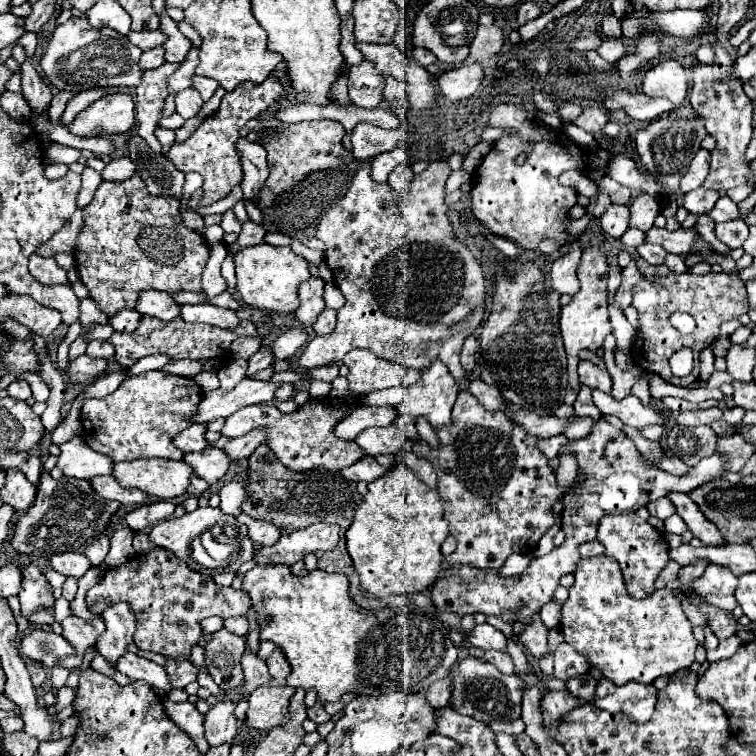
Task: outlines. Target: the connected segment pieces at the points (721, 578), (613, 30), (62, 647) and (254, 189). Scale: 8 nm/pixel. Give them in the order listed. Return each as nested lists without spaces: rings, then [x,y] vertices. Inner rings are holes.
[[[710,564],[706,572],[692,584],[694,592],[698,592],[708,604],[720,606],[720,610],[732,612],[736,606],[734,590],[736,590],[738,578],[728,572],[724,566]]]
[[[614,16],[604,18],[604,20],[602,20],[602,32],[604,32],[608,38],[620,38],[620,36],[622,36],[620,20],[614,18]]]
[[[32,628],[28,634],[24,634],[24,640],[20,642],[20,652],[24,652],[24,656],[30,660],[42,662],[44,666],[54,666],[60,658],[74,654],[74,648],[64,636],[44,632],[42,628]]]
[[[240,138],[238,152],[240,152],[240,160],[242,160],[242,170],[244,170],[244,180],[240,184],[244,190],[244,200],[256,202],[258,192],[260,192],[262,184],[266,184],[266,178],[268,178],[266,150],[258,142]]]

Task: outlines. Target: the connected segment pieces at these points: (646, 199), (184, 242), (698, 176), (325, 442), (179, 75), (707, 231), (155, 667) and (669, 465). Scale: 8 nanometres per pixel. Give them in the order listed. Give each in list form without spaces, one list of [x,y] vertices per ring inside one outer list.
[[[640,194],[630,204],[630,226],[640,230],[650,230],[654,224],[654,218],[660,214],[660,204],[656,196]]]
[[[134,174],[124,182],[104,180],[92,202],[82,208],[84,228],[76,240],[74,260],[80,282],[90,290],[90,298],[106,316],[116,316],[120,310],[134,310],[138,304],[138,292],[142,290],[166,290],[170,294],[180,294],[186,290],[202,292],[200,274],[208,260],[210,246],[202,234],[184,226],[180,218],[180,202],[170,196],[152,196],[146,192],[142,178]]]
[[[700,148],[698,154],[694,156],[694,160],[690,162],[690,168],[688,168],[686,176],[682,178],[680,190],[690,192],[690,190],[698,188],[704,182],[704,178],[708,176],[708,170],[710,170],[710,152]]]
[[[322,398],[318,402],[306,402],[304,406],[300,406],[290,414],[282,414],[272,404],[246,406],[226,418],[226,424],[220,434],[228,438],[238,438],[258,426],[266,426],[268,428],[266,444],[274,450],[280,462],[286,464],[286,468],[296,472],[308,472],[316,468],[340,470],[358,462],[364,456],[364,452],[358,448],[356,442],[338,440],[332,434],[334,426],[350,412],[350,408],[354,408],[354,398]]]
[[[192,46],[190,52],[186,54],[186,60],[184,60],[184,62],[180,64],[180,68],[168,78],[168,90],[170,90],[170,94],[172,94],[172,92],[180,92],[180,90],[192,86],[190,80],[192,80],[192,76],[194,76],[196,64],[198,64],[198,52],[200,52],[200,48]]]
[[[708,214],[699,216],[697,221],[695,228],[698,230],[702,239],[710,243],[718,252],[730,253],[731,250],[716,237],[714,220],[712,220]]]
[[[132,652],[124,654],[122,660],[118,660],[116,670],[126,674],[130,680],[144,680],[144,682],[148,682],[154,688],[164,690],[164,692],[170,692],[174,688],[170,684],[170,676],[166,676],[164,666],[160,666],[148,658],[142,658],[138,654],[132,654]]]
[[[666,456],[666,458],[658,464],[658,468],[666,470],[666,472],[670,472],[670,474],[674,474],[674,476],[684,476],[684,474],[690,470],[690,466],[682,464],[682,460],[678,460],[676,456],[674,456],[674,458],[668,458],[668,456]]]

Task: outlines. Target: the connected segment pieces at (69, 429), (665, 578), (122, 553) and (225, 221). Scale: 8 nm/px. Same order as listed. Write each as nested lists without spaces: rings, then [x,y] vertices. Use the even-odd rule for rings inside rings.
[[[78,394],[72,402],[72,408],[68,412],[68,416],[64,418],[64,422],[60,422],[60,426],[52,432],[52,444],[64,444],[76,436],[80,436],[82,432],[82,426],[80,426],[80,408],[82,408],[82,402],[84,402],[84,396]]]
[[[670,560],[668,564],[666,564],[666,568],[660,572],[660,578],[658,578],[658,582],[656,582],[656,588],[664,588],[670,580],[676,580],[676,576],[678,576],[678,570],[680,570],[682,566],[678,564],[678,562],[674,562],[674,560]]]
[[[122,528],[118,530],[110,542],[110,552],[106,554],[102,566],[104,568],[116,568],[116,566],[122,566],[130,560],[130,556],[134,554],[134,548],[132,548],[132,538],[134,538],[134,532],[130,528]]]
[[[232,210],[224,212],[220,226],[222,226],[222,230],[224,230],[226,234],[230,234],[230,232],[234,232],[234,230],[240,230],[240,222],[238,222],[238,218],[234,216],[234,212],[232,212]]]

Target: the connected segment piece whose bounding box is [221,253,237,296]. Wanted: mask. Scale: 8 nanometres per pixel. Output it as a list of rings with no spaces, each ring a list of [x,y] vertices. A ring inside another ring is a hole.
[[[229,253],[228,256],[225,258],[222,267],[221,267],[221,274],[227,281],[227,284],[230,284],[228,280],[234,280],[234,294],[233,296],[236,296],[236,276],[235,276],[235,266],[234,266],[234,254],[235,253]]]

